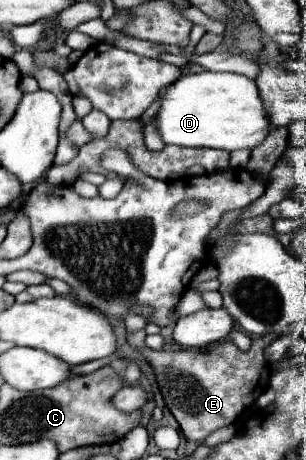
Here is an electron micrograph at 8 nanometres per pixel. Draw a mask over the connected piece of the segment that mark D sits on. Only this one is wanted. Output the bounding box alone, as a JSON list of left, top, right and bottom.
[158,73,274,151]

